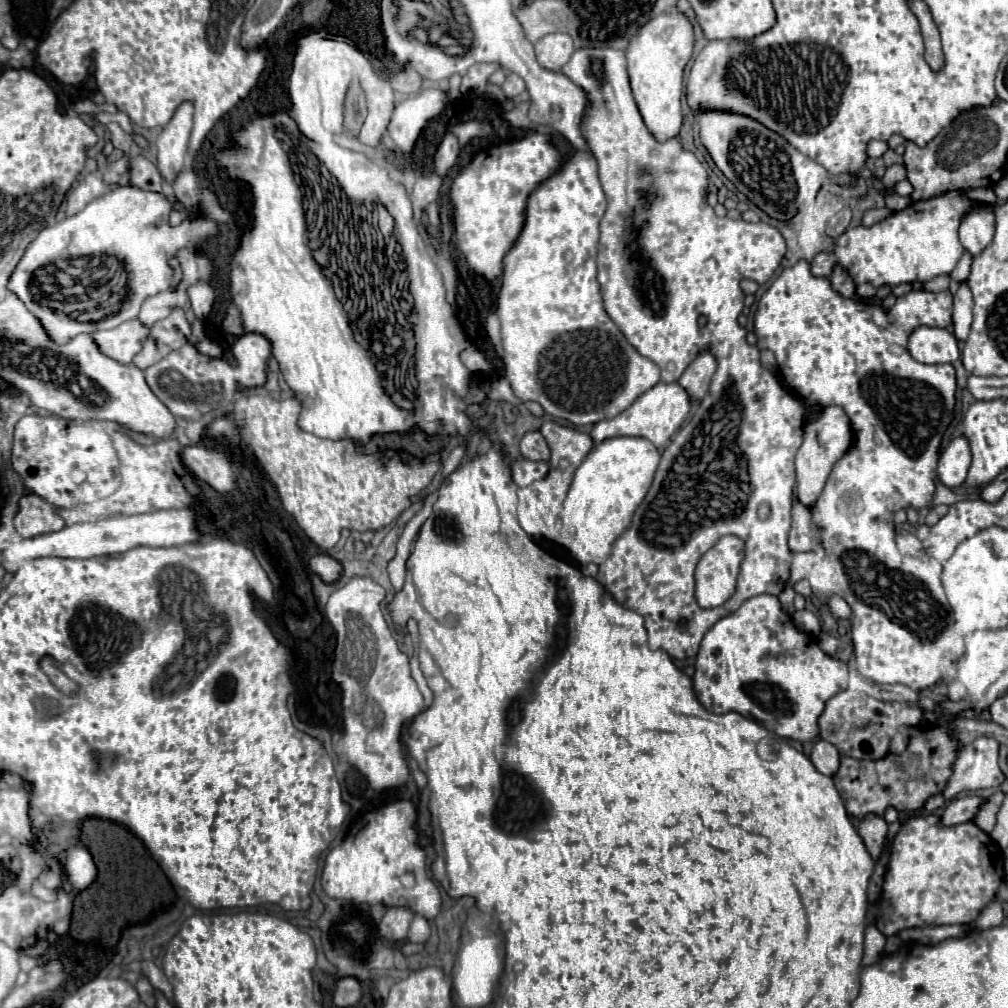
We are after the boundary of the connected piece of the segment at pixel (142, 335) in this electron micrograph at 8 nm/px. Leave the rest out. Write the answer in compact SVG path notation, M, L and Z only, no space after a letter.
M130 320L112 330L94 332L92 338L106 356L120 364L132 364L134 354L138 354L138 350L142 350L142 342L146 342L146 334L150 334L148 326L142 326L138 320Z

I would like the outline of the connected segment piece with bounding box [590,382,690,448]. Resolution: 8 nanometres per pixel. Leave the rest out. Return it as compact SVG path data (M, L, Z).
M658 382L654 388L644 392L628 410L624 410L616 418L596 422L592 426L590 436L594 442L602 442L602 438L614 438L614 434L630 434L630 436L646 438L646 440L654 442L654 446L662 448L670 440L670 436L682 426L688 412L690 412L690 398L688 398L686 390L678 384Z

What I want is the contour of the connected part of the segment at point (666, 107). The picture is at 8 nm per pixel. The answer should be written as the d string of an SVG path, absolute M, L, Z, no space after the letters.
M676 10L652 18L640 32L630 40L626 48L628 76L632 94L636 98L638 110L654 138L666 142L666 138L676 138L682 128L682 82L684 66L688 64L694 48L694 32L688 18Z

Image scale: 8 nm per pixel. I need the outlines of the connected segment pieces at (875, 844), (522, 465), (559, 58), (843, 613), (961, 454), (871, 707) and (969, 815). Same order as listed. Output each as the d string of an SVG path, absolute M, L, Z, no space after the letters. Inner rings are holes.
M868 814L860 824L858 824L858 834L862 836L866 850L870 852L870 856L874 860L880 860L882 852L884 852L884 842L886 842L886 834L888 834L888 824L884 818Z
M516 458L512 462L512 478L522 488L532 484L534 480L540 480L548 474L548 462L530 462L526 458Z
M546 34L544 38L540 38L534 44L536 50L536 58L540 62L540 66L548 68L548 70L560 70L572 56L574 52L574 42L568 34Z
M832 596L828 606L830 606L830 611L836 620L847 619L851 616L852 610L846 601L839 600L838 596Z
M966 436L954 438L944 452L940 454L938 462L938 480L948 488L958 488L964 484L968 468L972 462L970 454L970 442L966 442Z
M842 690L826 702L826 708L818 718L818 726L820 738L832 742L842 754L860 760L876 760L888 752L888 744L896 732L898 720L892 704L880 702L862 692Z
M966 796L966 798L952 800L952 802L944 808L942 826L954 826L954 824L970 822L982 802L984 802L984 800L982 800L982 798L976 798L976 796Z

